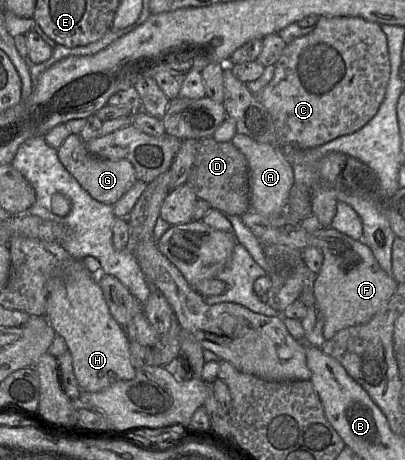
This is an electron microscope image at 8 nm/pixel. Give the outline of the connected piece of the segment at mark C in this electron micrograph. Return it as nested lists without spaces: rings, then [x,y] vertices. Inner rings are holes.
[[[323,16],[312,32],[286,44],[272,80],[256,97],[270,114],[282,147],[314,148],[367,124],[384,99],[389,76],[387,38],[380,24],[360,17]]]

